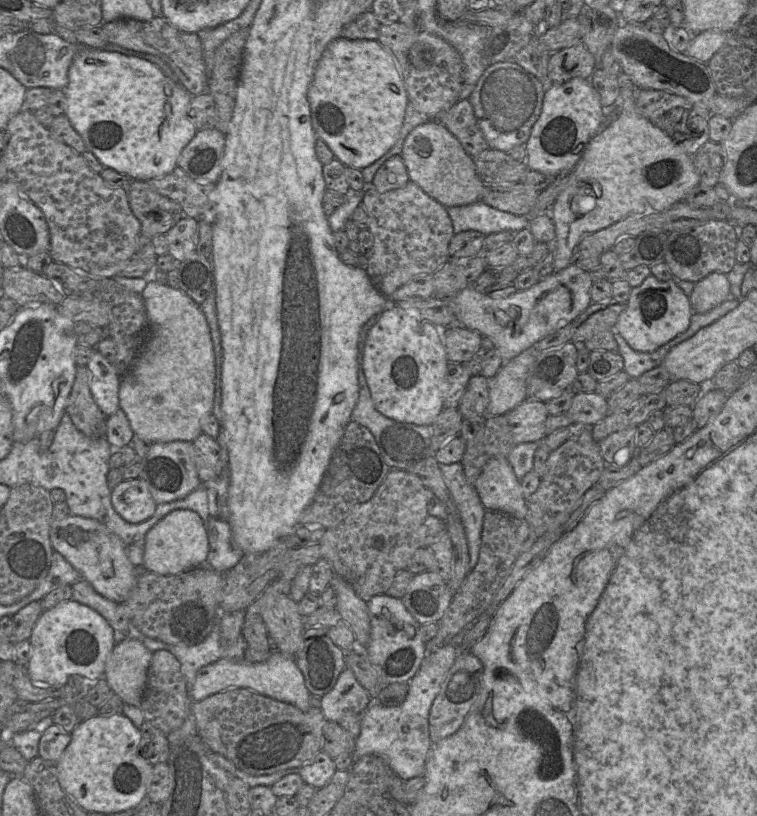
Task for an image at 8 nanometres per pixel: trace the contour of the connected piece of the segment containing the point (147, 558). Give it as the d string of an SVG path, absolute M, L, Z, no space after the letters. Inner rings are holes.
M176 509L159 520L145 536L143 569L159 575L176 575L206 564L209 542L206 523L194 511Z

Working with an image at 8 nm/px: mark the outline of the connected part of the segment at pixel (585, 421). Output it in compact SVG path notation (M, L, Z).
M597 392L577 393L567 411L573 427L593 427L608 414L608 399Z

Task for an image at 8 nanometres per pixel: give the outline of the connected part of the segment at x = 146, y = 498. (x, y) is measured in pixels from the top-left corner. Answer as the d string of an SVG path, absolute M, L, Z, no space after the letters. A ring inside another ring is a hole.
M141 478L122 480L111 490L111 504L129 523L141 523L150 518L156 508L146 482Z

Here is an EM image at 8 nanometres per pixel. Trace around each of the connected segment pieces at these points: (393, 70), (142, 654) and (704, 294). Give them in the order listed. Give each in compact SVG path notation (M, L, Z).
M339 37L327 46L317 64L308 89L308 105L316 137L323 139L346 167L363 169L381 158L398 140L408 95L396 59L378 40Z
M125 639L113 647L103 678L124 703L140 706L152 652L137 639Z
M713 272L695 283L690 296L693 313L703 314L728 300L727 274Z

